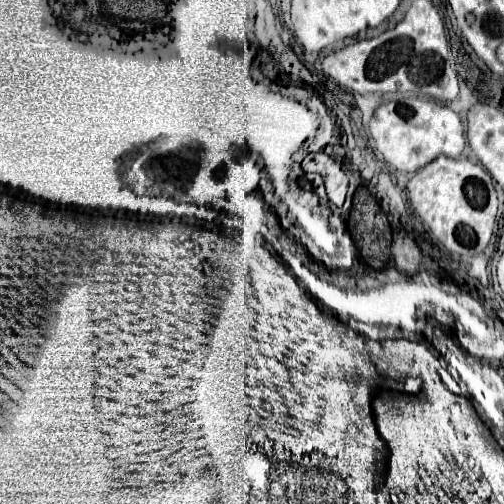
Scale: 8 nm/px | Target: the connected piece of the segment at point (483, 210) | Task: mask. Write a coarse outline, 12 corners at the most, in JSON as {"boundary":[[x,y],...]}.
{"boundary":[[437,157],[413,175],[415,215],[477,255],[497,221],[481,163]]}

